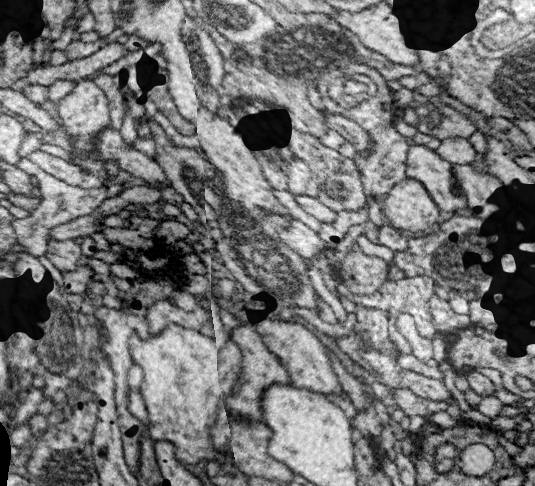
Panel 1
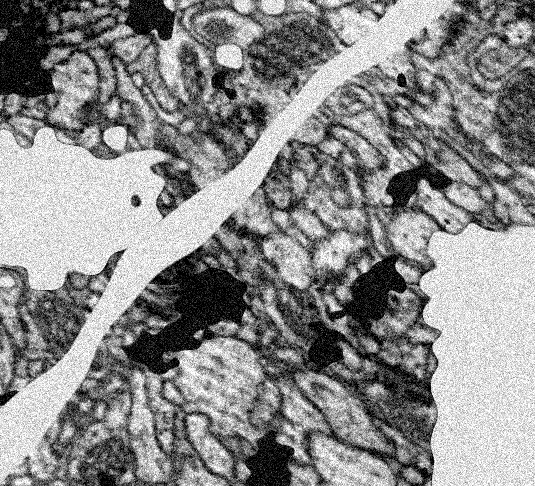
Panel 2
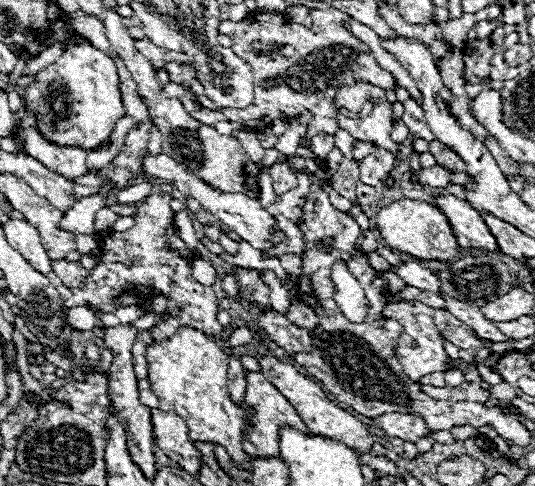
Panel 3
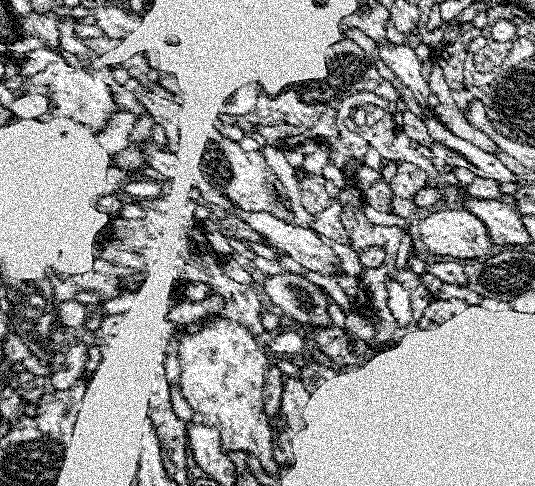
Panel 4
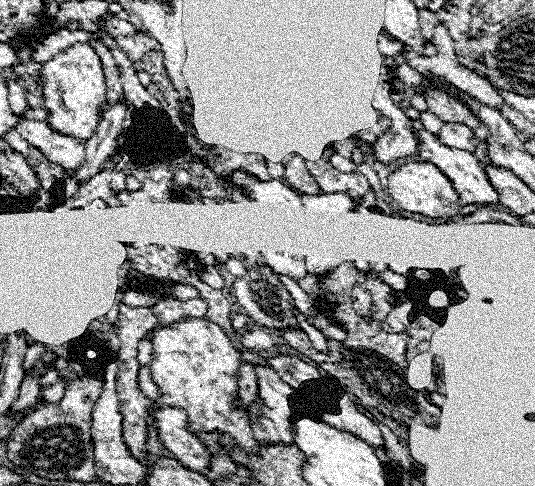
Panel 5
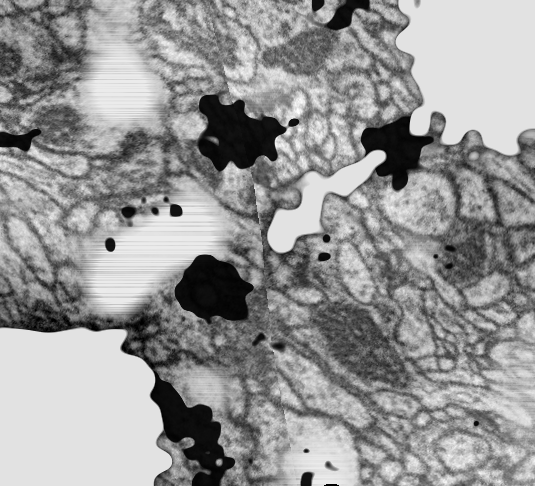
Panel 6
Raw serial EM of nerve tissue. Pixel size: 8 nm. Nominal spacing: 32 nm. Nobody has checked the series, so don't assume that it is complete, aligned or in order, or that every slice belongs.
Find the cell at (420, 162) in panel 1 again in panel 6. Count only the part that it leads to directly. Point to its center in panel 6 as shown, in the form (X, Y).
(475, 200)

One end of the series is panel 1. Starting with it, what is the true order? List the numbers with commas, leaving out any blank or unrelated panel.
1, 2, 5, 4, 3, 6

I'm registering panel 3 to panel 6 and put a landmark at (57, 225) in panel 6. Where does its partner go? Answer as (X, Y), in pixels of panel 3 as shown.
(58, 227)

